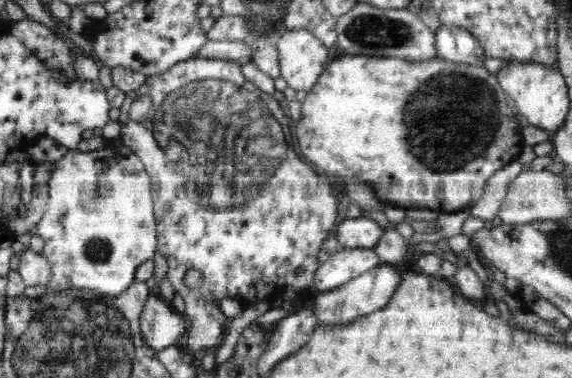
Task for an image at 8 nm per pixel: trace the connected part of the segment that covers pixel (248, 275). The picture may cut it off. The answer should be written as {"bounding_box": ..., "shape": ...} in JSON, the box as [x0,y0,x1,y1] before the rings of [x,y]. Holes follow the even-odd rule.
{"bounding_box":[118,57,338,357],"shape":[[[193,57],[191,59],[188,59],[187,61],[182,61],[179,62],[178,64],[173,65],[173,67],[169,69],[169,71],[166,71],[161,75],[148,76],[146,82],[144,84],[141,84],[137,89],[125,92],[125,97],[120,107],[120,116],[118,118],[118,123],[121,126],[120,140],[126,147],[129,147],[132,150],[134,155],[144,165],[146,173],[150,176],[152,203],[154,204],[154,215],[155,215],[155,223],[156,223],[157,237],[158,237],[158,246],[156,248],[161,252],[161,255],[163,255],[163,257],[167,259],[167,264],[169,265],[169,271],[167,276],[172,286],[174,287],[175,293],[177,295],[181,295],[182,298],[184,299],[185,311],[183,313],[183,316],[189,319],[189,325],[186,331],[186,337],[184,340],[184,345],[182,350],[188,357],[202,356],[207,351],[219,347],[221,341],[223,341],[223,337],[225,336],[225,332],[229,324],[229,319],[225,317],[225,314],[221,312],[221,308],[219,308],[219,301],[221,301],[221,299],[233,298],[241,301],[243,305],[248,305],[248,304],[254,304],[258,301],[269,300],[270,297],[276,292],[291,294],[292,292],[309,289],[313,287],[315,273],[317,272],[317,269],[321,265],[320,262],[318,261],[318,255],[320,252],[321,244],[335,230],[335,227],[337,226],[335,224],[335,221],[337,221],[337,215],[338,215],[337,199],[335,199],[335,197],[333,197],[332,195],[331,184],[329,184],[329,181],[327,180],[327,175],[316,173],[311,164],[309,165],[309,163],[303,163],[303,161],[299,159],[299,155],[297,155],[297,151],[295,151],[295,149],[291,149],[291,151],[289,151],[289,155],[287,155],[287,157],[283,159],[283,163],[279,165],[279,168],[277,169],[277,171],[275,171],[275,174],[268,181],[267,186],[261,189],[259,197],[257,197],[253,202],[245,205],[245,207],[241,207],[241,209],[239,208],[215,209],[215,210],[206,209],[206,207],[202,207],[201,205],[197,205],[197,203],[191,203],[191,201],[189,201],[189,197],[187,197],[187,195],[183,193],[185,189],[183,189],[182,175],[177,173],[171,173],[170,170],[167,170],[167,163],[165,161],[166,154],[163,153],[163,149],[160,149],[159,145],[157,145],[157,142],[155,142],[155,137],[153,137],[153,115],[155,115],[155,111],[159,109],[159,105],[161,105],[161,103],[165,101],[165,98],[167,97],[167,95],[169,95],[169,93],[175,91],[176,89],[179,89],[180,87],[183,87],[183,85],[187,85],[189,81],[201,81],[201,79],[209,79],[209,77],[213,77],[213,79],[225,79],[225,77],[229,79],[229,77],[231,77],[231,83],[237,83],[237,85],[245,85],[247,83],[246,77],[242,74],[241,71],[241,62],[233,60],[224,60],[224,59],[211,59],[207,57]],[[145,94],[147,94],[147,96],[151,96],[151,100],[153,100],[153,107],[151,107],[153,108],[153,113],[149,113],[149,118],[145,119],[145,121],[137,123],[136,121],[129,119],[127,112],[129,111],[132,101],[134,99],[137,99],[139,96],[144,96]],[[190,268],[198,269],[201,272],[201,274],[203,274],[204,281],[202,286],[200,286],[199,288],[189,288],[189,286],[185,284],[184,281],[185,274]]]}

